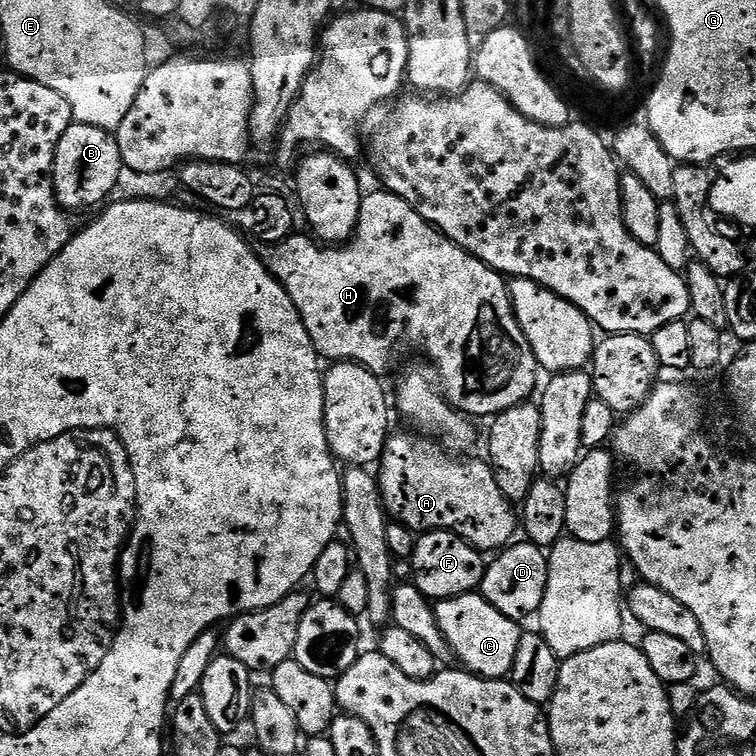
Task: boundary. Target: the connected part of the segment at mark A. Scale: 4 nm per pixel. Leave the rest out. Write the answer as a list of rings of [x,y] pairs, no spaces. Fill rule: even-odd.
[[[408,432],[389,435],[380,456],[378,479],[385,513],[416,534],[454,532],[484,554],[511,545],[512,535],[518,532],[518,512],[512,509],[513,501],[498,490],[491,467],[483,459],[457,458],[443,447]]]

